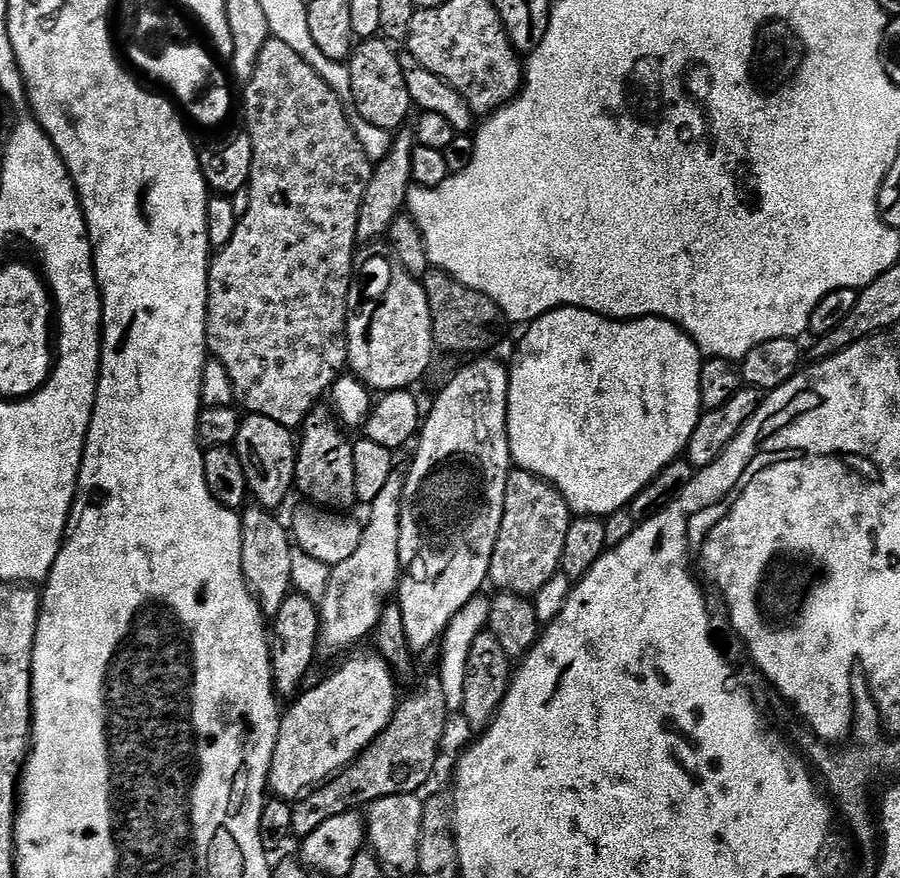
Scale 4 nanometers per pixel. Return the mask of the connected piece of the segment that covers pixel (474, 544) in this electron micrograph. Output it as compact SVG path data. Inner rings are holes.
M476 358L473 364L468 364L440 393L432 404L432 409L427 409L422 420L422 427L415 441L416 457L412 460L408 472L404 476L404 489L400 499L400 517L398 518L398 558L400 559L400 582L398 585L398 603L404 633L408 639L408 648L413 653L428 648L432 643L443 637L449 622L459 614L462 609L481 595L480 587L489 583L488 571L490 570L490 558L494 554L494 546L498 542L498 530L502 526L502 514L506 502L506 482L509 472L513 471L514 465L510 446L508 445L508 374L509 369L504 368L496 360L484 360L488 358Z

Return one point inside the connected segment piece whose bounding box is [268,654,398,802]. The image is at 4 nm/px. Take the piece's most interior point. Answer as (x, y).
(328, 727)

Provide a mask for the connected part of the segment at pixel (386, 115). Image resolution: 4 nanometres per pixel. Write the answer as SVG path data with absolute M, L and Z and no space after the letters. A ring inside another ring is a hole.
M373 38L357 43L347 61L352 87L351 103L356 103L356 116L376 128L400 130L405 127L404 119L414 105L406 90L402 64L399 64L393 45L383 38Z

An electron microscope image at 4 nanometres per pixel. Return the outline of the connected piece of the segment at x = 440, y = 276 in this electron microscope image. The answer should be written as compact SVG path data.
M429 270L422 278L426 298L430 302L430 318L432 319L432 343L437 349L444 352L476 352L472 354L484 354L487 348L492 348L500 340L504 332L505 321L502 319L500 308L489 296L481 292L475 292L467 288L465 284L458 283L453 276L439 270Z

